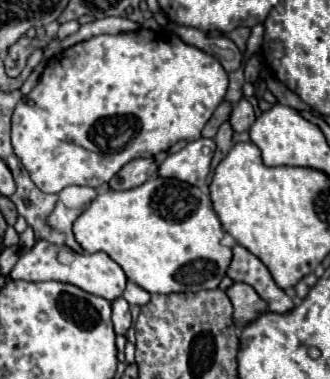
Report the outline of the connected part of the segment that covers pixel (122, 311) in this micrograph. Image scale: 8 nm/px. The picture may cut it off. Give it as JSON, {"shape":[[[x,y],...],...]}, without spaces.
{"shape":[[[115,298],[111,302],[113,308],[113,326],[115,326],[115,334],[125,334],[127,328],[131,326],[131,312],[129,312],[129,304],[125,298]]]}

